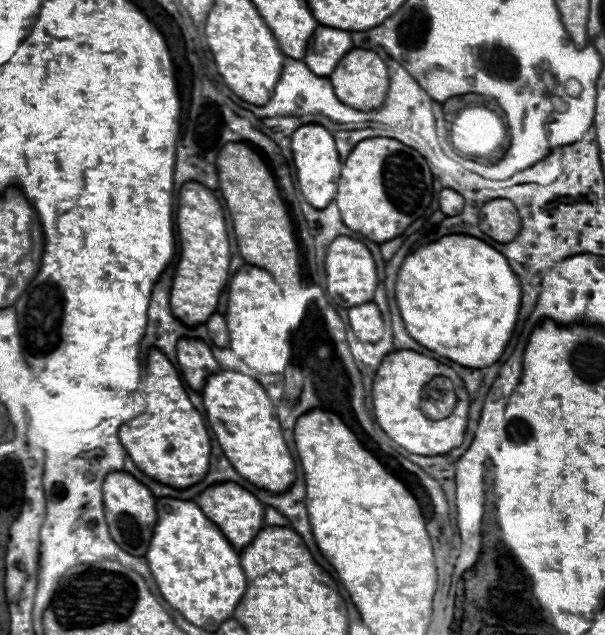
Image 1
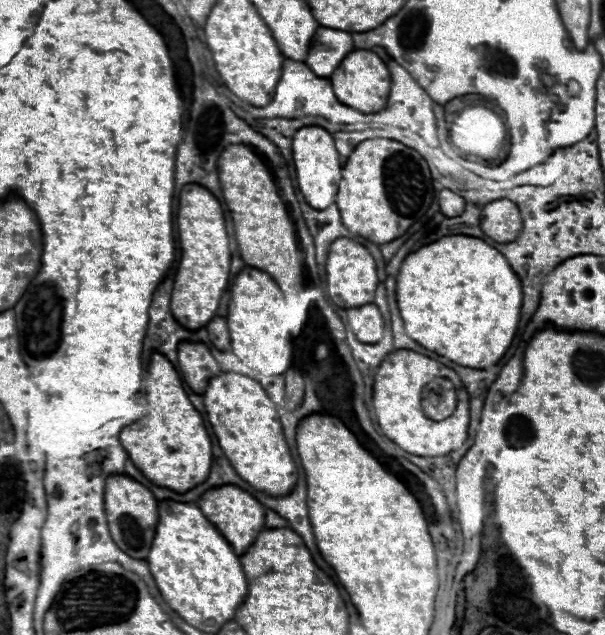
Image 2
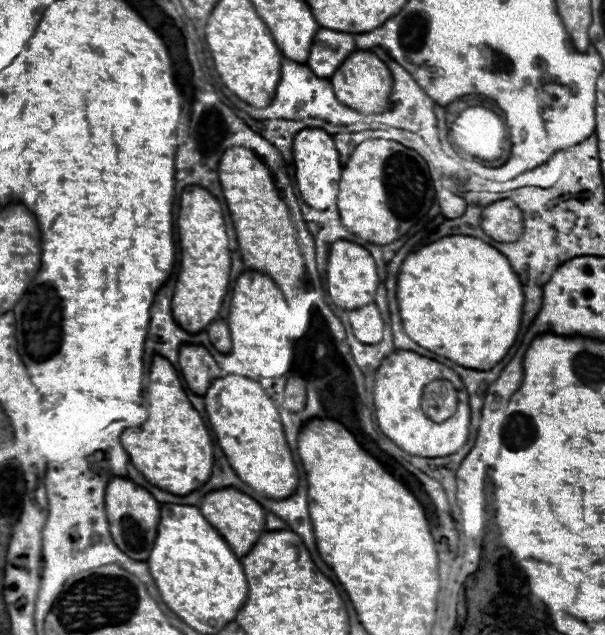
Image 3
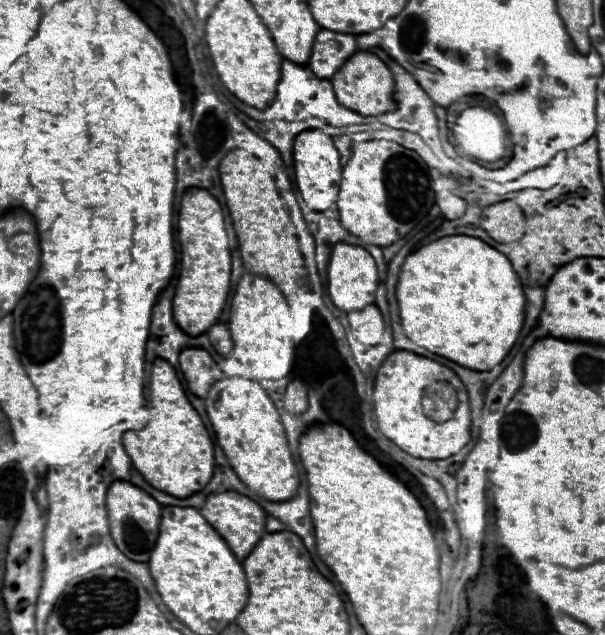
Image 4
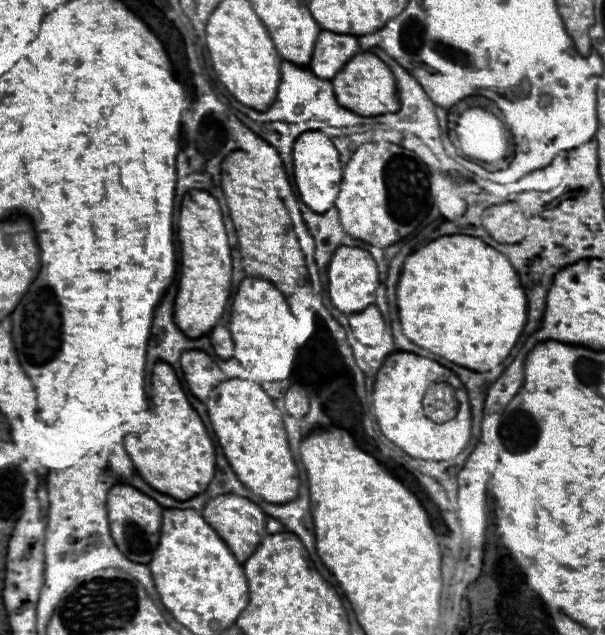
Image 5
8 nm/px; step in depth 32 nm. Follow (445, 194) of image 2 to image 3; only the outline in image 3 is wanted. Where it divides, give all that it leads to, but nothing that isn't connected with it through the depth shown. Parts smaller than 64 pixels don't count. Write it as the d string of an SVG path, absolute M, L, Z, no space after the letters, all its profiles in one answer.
M442 190L442 192L438 194L438 204L440 204L440 210L442 210L442 214L444 214L446 218L462 216L464 210L466 210L466 202L464 202L460 196L452 194L450 190Z

